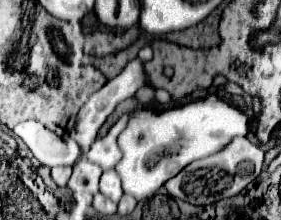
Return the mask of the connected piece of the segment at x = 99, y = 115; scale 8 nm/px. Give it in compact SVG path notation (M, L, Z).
M133 59L115 79L107 81L107 85L101 87L99 91L95 91L89 97L89 101L81 107L81 111L77 115L73 139L79 143L83 153L89 151L89 147L97 139L101 125L113 113L117 103L135 95L137 89L143 85L141 71L143 71L143 63L139 59Z

